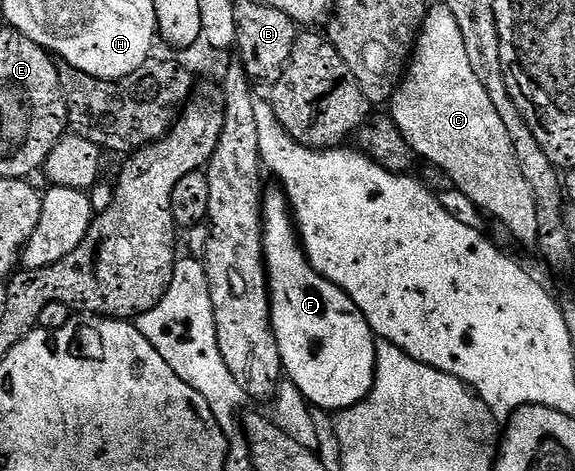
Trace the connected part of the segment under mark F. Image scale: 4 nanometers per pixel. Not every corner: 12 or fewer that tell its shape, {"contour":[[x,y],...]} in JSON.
{"contour":[[262,195],[282,373],[312,407],[375,386],[375,333],[311,267],[287,196]]}

